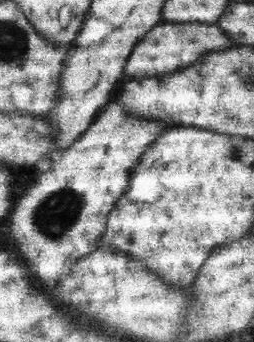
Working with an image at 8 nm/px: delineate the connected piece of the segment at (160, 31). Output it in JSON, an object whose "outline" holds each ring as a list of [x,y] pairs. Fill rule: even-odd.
{"outline":[[[162,21],[153,26],[145,37],[141,37],[138,45],[130,53],[124,69],[124,81],[127,77],[155,77],[165,73],[175,73],[179,69],[187,69],[207,53],[221,52],[231,47],[231,39],[223,33],[219,25],[207,25],[201,22],[177,23]]]}

